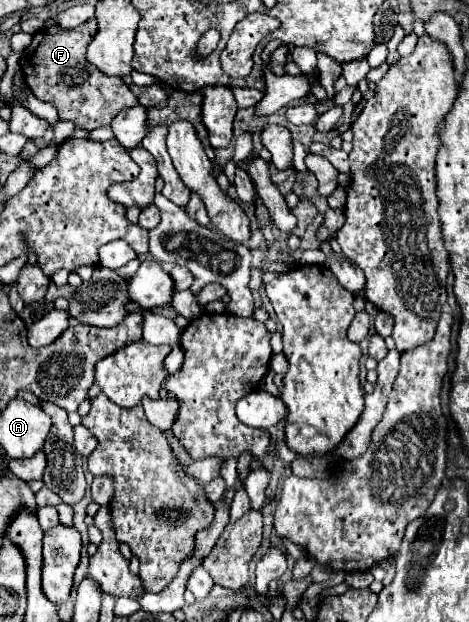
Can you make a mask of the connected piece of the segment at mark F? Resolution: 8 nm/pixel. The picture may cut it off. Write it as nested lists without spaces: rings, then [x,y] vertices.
[[[88,20],[78,28],[44,28],[34,34],[32,44],[24,50],[20,66],[28,88],[36,98],[50,102],[58,108],[60,120],[72,122],[80,130],[96,130],[110,126],[112,118],[126,108],[138,106],[136,96],[122,82],[122,78],[100,74],[96,66],[86,60],[86,48],[96,34],[96,20]]]

